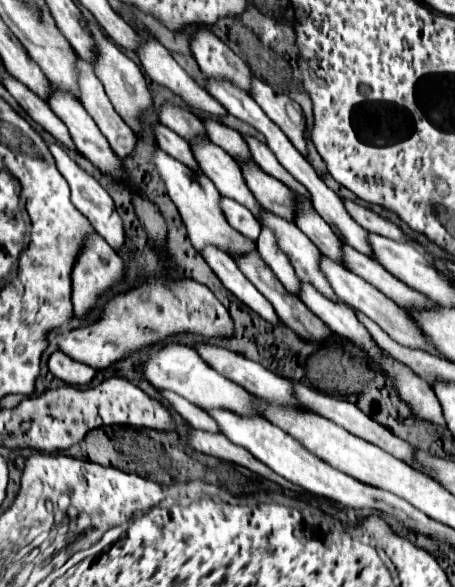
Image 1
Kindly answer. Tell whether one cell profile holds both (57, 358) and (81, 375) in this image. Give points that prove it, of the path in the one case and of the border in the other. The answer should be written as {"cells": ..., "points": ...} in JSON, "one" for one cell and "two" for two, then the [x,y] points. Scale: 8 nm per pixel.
{"cells":"one","points":[[66,361]]}

